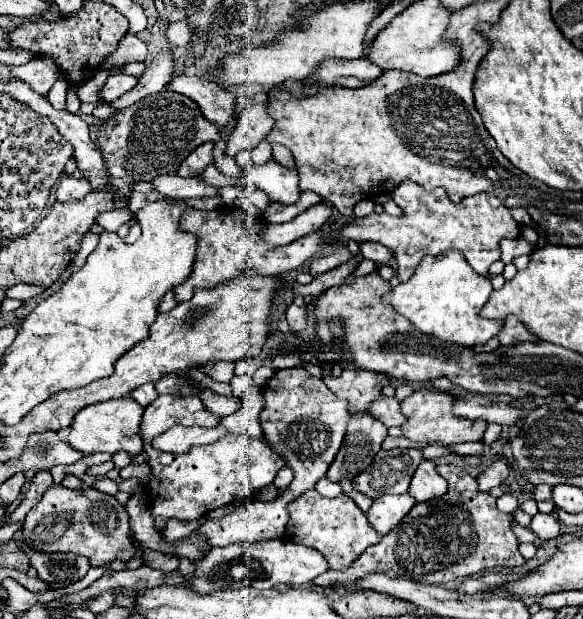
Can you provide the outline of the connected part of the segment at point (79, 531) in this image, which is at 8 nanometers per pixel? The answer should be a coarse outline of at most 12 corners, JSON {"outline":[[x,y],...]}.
{"outline":[[52,485],[22,525],[24,545],[126,563],[126,509],[96,489]]}

